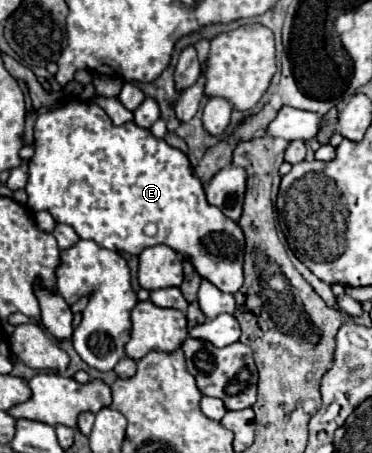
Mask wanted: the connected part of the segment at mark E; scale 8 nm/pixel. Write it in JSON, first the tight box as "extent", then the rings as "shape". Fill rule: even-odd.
{"extent":[25,100,243,294],"shape":[[[73,100],[39,112],[35,122],[35,156],[29,160],[25,192],[31,210],[47,210],[55,222],[69,224],[79,238],[93,240],[101,248],[141,254],[149,246],[165,244],[183,254],[199,276],[213,282],[219,290],[235,294],[243,286],[243,232],[235,220],[229,220],[219,208],[207,204],[203,184],[195,178],[189,158],[133,122],[113,126],[105,110],[95,102]],[[149,222],[157,224],[155,236],[143,232]]]}

